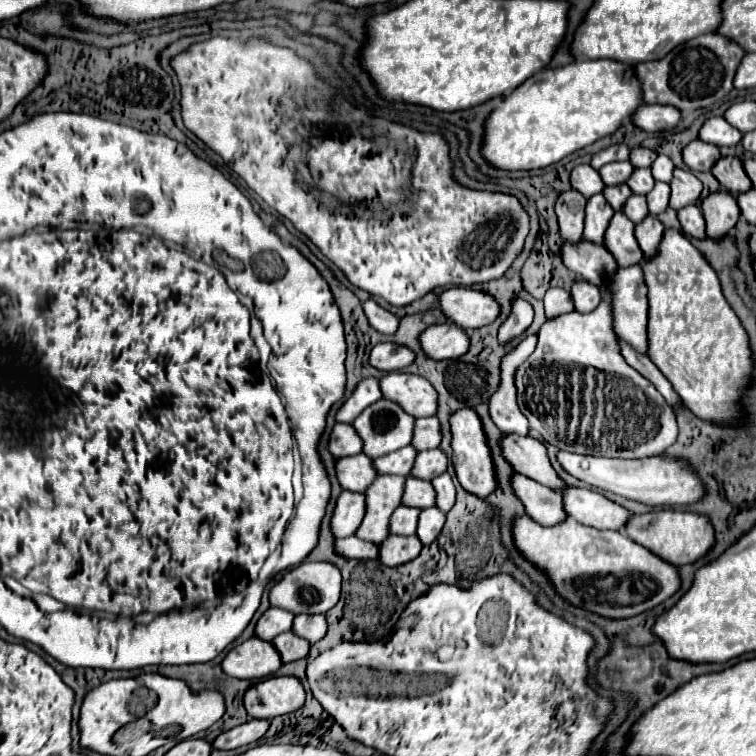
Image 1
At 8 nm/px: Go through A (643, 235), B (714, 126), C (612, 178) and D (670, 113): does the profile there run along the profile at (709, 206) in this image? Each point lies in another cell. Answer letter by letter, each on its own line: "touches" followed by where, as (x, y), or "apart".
A: apart
B: apart
C: apart
D: apart

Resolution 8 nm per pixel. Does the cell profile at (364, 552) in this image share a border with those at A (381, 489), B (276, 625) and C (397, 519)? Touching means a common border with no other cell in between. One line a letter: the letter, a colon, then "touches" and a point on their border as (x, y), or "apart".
A: touches (365, 541)
B: apart
C: apart

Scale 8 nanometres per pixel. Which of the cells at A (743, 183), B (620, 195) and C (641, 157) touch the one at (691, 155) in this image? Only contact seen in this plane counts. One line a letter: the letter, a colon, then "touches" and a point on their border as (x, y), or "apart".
A: touches (715, 161)
B: apart
C: apart

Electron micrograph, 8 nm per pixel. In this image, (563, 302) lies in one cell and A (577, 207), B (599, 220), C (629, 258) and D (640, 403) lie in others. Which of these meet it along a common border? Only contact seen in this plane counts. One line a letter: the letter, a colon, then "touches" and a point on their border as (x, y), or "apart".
A: apart
B: apart
C: apart
D: touches (560, 314)

